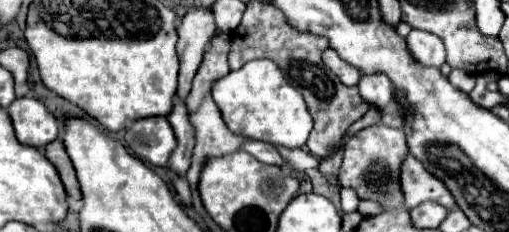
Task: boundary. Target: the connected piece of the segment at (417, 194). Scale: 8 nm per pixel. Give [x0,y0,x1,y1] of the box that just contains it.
[401,155,455,209]

